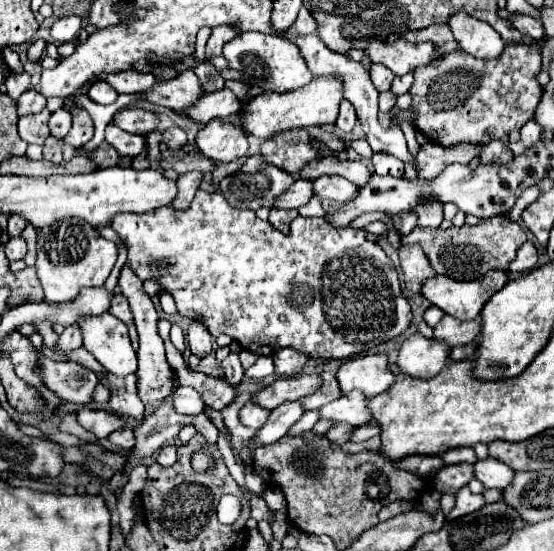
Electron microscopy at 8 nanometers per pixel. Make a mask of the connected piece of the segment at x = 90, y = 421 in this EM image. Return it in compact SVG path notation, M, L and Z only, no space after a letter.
M83 407L77 411L77 421L91 433L95 433L95 437L109 437L113 431L123 429L125 425L131 425L129 421L125 421L123 417L105 411L105 409L89 409Z

